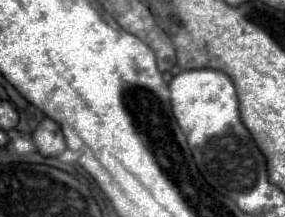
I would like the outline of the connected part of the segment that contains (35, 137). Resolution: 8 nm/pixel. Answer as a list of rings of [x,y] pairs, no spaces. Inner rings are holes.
[[[44,118],[38,124],[38,128],[32,134],[32,142],[36,144],[38,152],[44,156],[58,156],[66,150],[66,142],[60,132],[60,126],[50,118]]]

